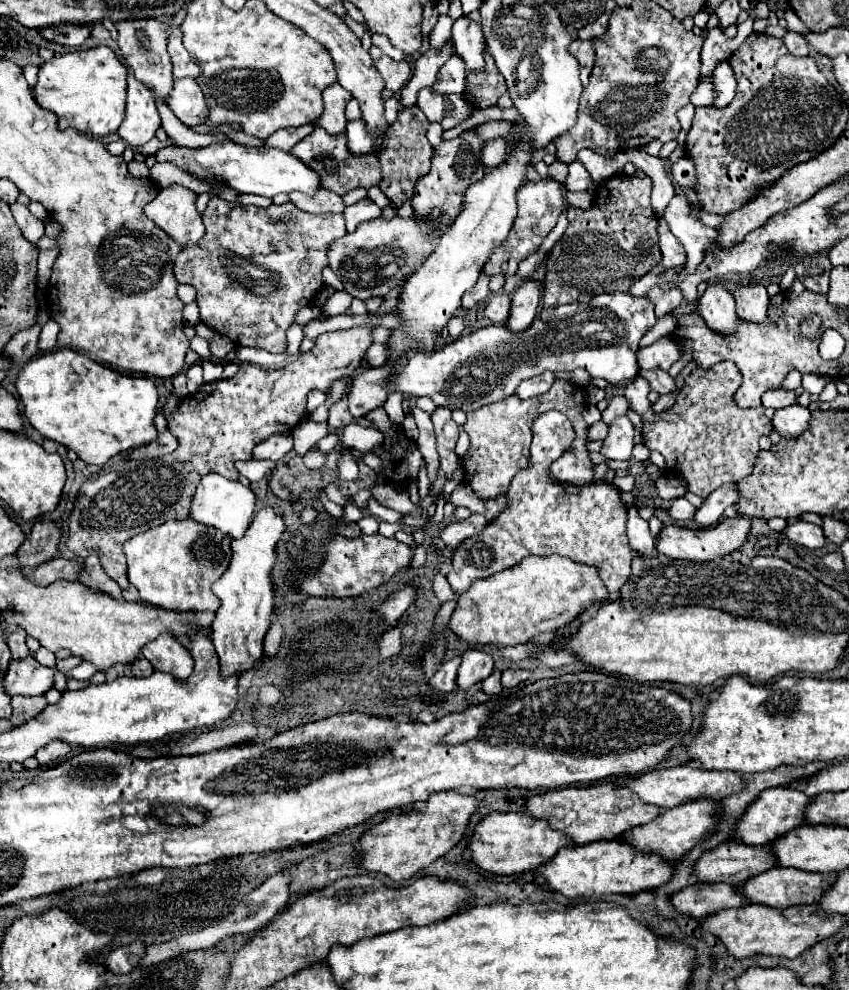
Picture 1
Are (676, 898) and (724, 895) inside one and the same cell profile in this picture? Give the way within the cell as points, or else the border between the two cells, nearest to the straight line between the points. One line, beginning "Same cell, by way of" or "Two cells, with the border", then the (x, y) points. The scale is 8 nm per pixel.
Same cell, by way of (700, 894)

